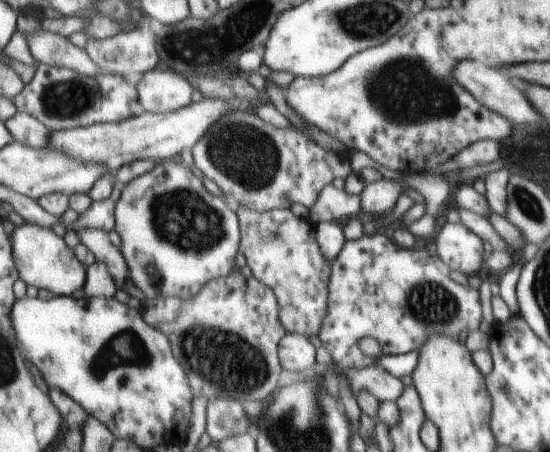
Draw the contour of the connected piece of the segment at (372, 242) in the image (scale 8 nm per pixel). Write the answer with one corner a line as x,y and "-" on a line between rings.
376,231
372,235
363,234
359,239
346,240
342,248
340,249
339,255
331,263
331,273
329,278
329,285
327,288
327,315
323,320
317,343
326,349
332,362
342,370
360,370
361,368
367,367
376,362
376,359
371,357
365,357
359,351
357,347
357,341
362,337
373,337
380,344
382,348
382,355
384,354
404,354
414,349
418,350
420,347
425,345
428,336
433,334
443,334
450,338
456,338
459,333
466,333
466,331
472,331
472,329
478,329
480,325
480,319
482,319
482,311
480,311
480,305
478,305
478,293
476,289
466,289
462,287
460,283
452,281
450,277
446,277
444,273
440,273
434,265
434,261
430,259
430,253
426,253
426,246
421,246
415,249
401,249
398,245
395,245
392,239
388,238
386,233
383,231

